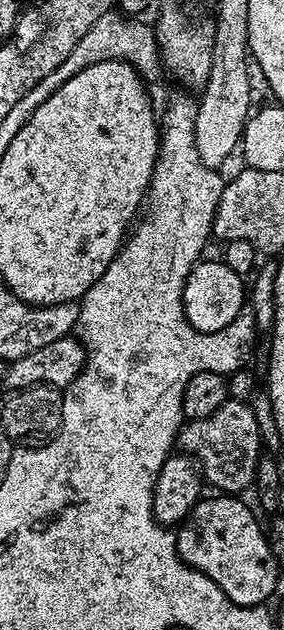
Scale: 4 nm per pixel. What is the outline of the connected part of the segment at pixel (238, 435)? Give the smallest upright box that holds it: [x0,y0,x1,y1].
[176,399,263,494]

